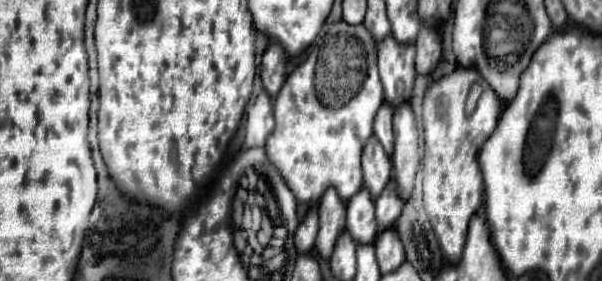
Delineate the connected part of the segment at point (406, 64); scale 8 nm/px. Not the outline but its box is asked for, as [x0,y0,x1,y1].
[378,36,416,108]

